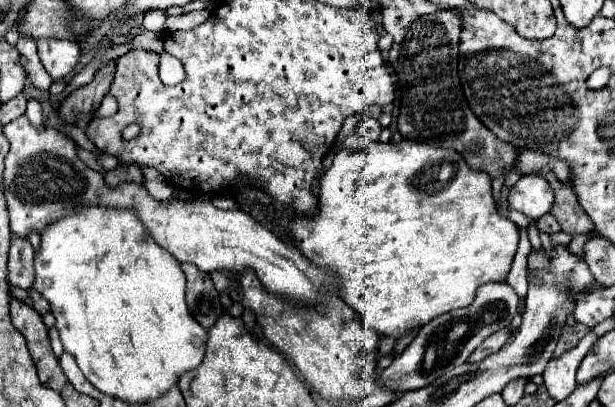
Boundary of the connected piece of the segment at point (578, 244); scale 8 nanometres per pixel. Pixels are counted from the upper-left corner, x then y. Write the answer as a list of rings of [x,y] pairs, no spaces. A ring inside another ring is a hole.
[[[586,232],[586,234],[576,234],[574,238],[572,238],[572,242],[570,242],[570,252],[572,254],[576,254],[578,258],[584,258],[582,254],[584,254],[584,244],[590,240],[590,236],[594,236],[596,232]]]

